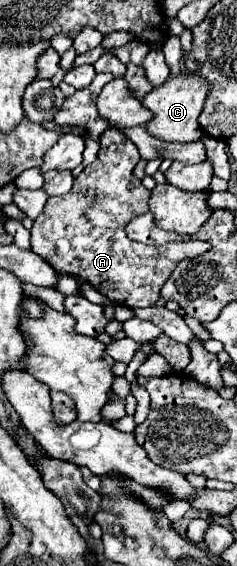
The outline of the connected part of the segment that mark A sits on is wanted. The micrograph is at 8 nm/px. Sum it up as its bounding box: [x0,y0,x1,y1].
[30,127,210,307]

